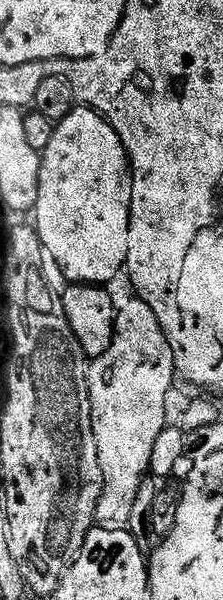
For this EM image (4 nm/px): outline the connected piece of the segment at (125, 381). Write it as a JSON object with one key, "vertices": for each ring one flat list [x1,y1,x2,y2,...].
{"vertices":[[141,299,127,301,118,306,115,315,115,334,113,343,105,355,94,358,87,367,87,390,91,400,91,418,93,435,97,439,97,459,101,463,103,476,103,494,97,503,95,520,103,527,123,527,128,524,133,512,133,503,137,502,137,493,151,468,151,456,154,443,163,429,168,427,167,396,171,393,171,384,177,381,175,360,169,339,157,323,157,315]]}

